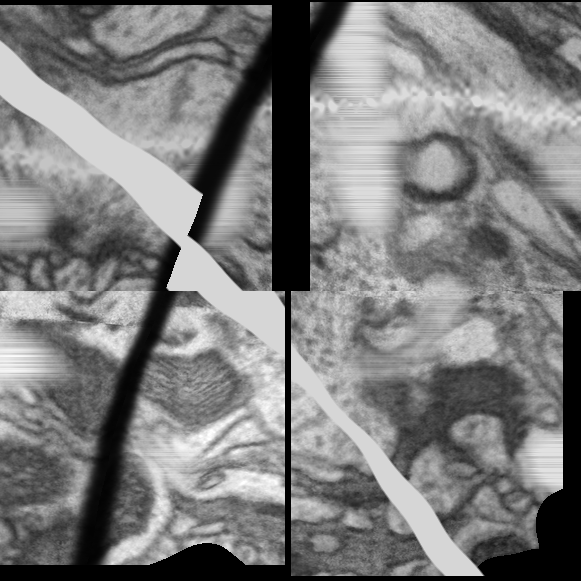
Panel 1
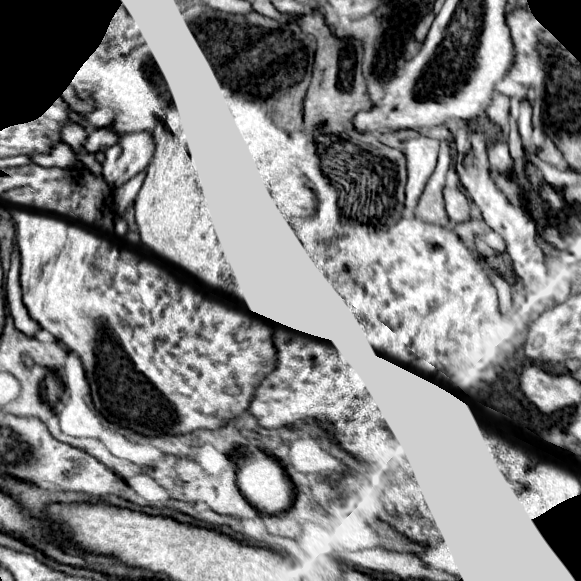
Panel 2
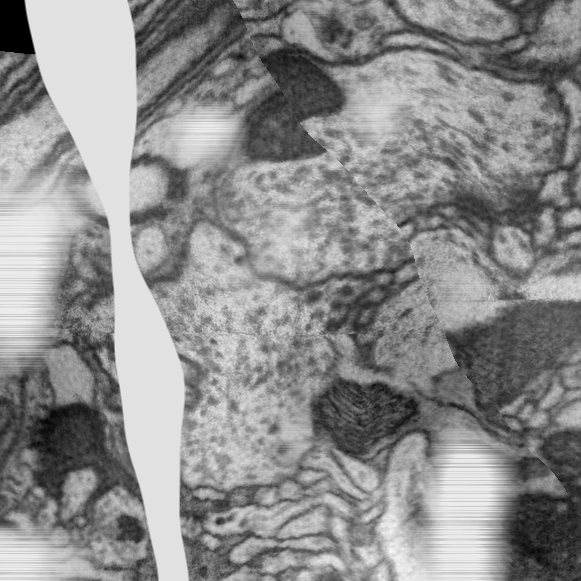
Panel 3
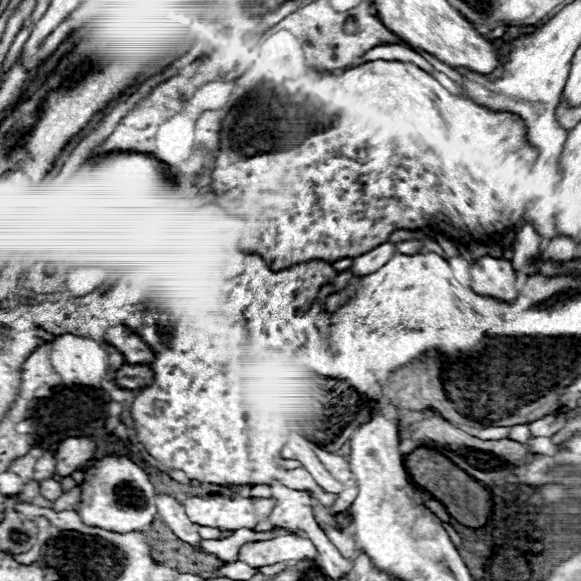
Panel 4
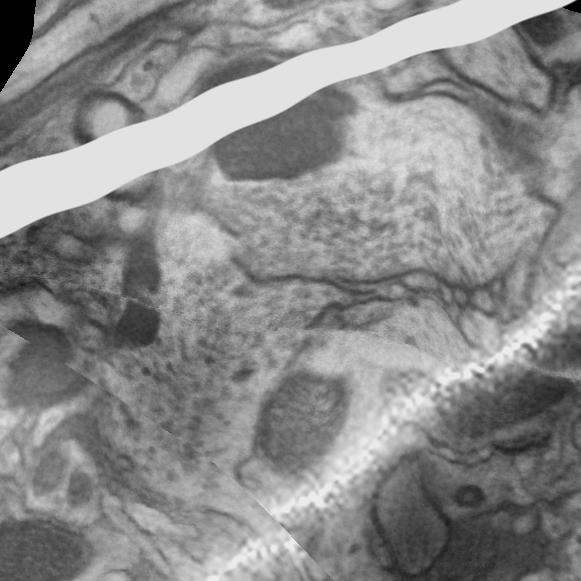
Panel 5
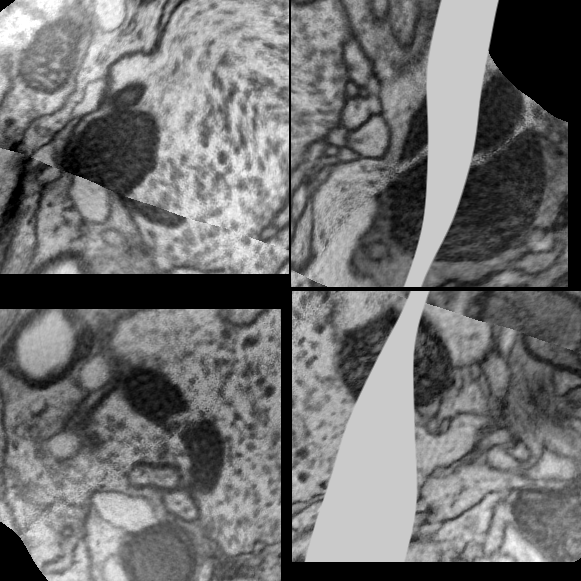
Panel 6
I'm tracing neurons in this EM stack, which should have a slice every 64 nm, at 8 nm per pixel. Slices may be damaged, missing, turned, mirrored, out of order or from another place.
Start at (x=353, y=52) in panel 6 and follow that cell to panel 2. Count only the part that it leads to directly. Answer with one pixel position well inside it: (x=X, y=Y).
(x=98, y=139)

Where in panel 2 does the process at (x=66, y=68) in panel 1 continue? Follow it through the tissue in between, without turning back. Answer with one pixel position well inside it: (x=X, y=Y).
(x=162, y=344)

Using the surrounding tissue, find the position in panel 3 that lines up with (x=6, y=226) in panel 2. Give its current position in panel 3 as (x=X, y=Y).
(x=502, y=62)

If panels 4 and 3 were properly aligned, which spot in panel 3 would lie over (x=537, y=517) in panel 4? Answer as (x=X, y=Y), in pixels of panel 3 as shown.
(x=561, y=525)

